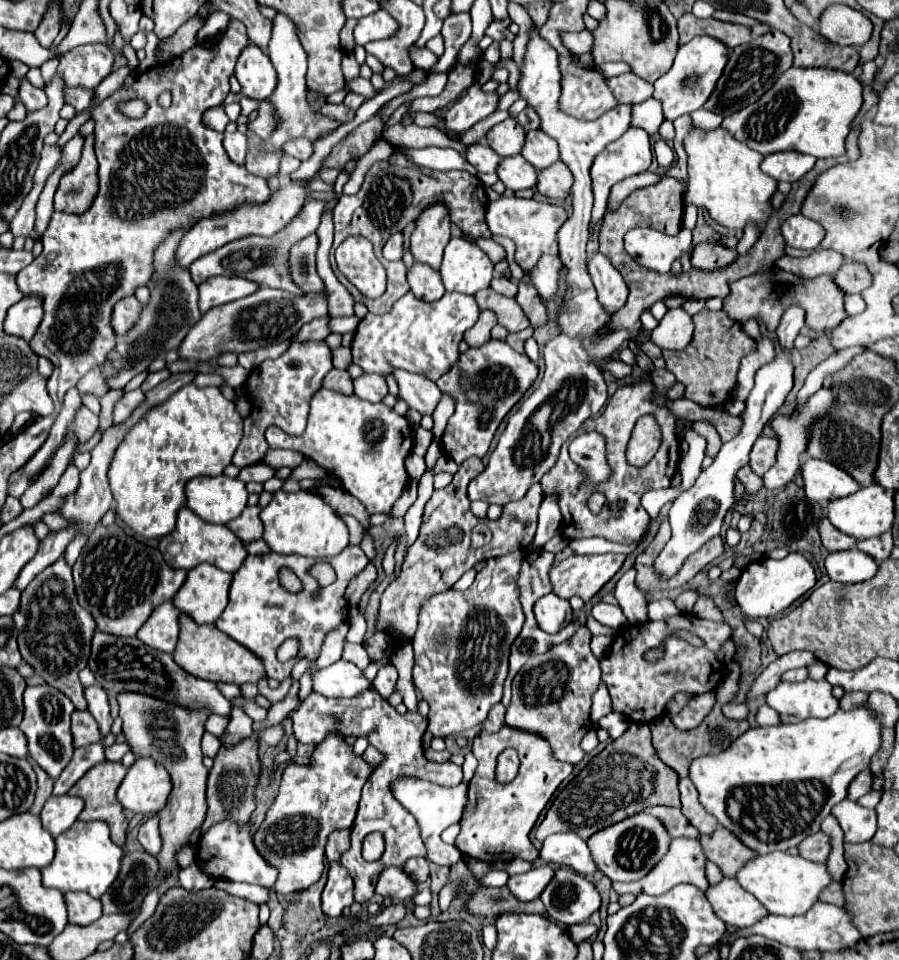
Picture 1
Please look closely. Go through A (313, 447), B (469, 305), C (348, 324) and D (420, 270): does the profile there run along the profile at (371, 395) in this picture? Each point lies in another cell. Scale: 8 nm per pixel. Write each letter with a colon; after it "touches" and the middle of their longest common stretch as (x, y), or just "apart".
A: touches (366, 400)
B: touches (375, 373)
C: apart
D: apart

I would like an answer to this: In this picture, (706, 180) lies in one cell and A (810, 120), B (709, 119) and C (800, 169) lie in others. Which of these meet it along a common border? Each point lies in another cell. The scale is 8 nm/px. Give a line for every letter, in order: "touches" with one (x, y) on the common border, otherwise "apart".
A: touches (741, 141)
B: touches (706, 129)
C: touches (765, 172)

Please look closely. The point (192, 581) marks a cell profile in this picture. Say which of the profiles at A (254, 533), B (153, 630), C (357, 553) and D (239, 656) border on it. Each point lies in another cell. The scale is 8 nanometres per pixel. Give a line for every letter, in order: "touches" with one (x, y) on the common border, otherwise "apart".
A: apart
B: touches (175, 606)
C: touches (227, 600)
D: touches (194, 620)

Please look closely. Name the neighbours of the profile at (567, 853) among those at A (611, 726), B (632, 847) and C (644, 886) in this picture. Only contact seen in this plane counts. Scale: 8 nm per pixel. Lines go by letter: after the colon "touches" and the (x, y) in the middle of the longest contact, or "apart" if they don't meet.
A: apart
B: touches (591, 856)
C: apart

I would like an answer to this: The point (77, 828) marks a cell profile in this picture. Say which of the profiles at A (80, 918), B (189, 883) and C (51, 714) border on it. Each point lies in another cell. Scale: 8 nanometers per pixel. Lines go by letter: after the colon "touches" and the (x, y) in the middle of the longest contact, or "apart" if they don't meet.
A: touches (84, 892)
B: apart
C: apart

